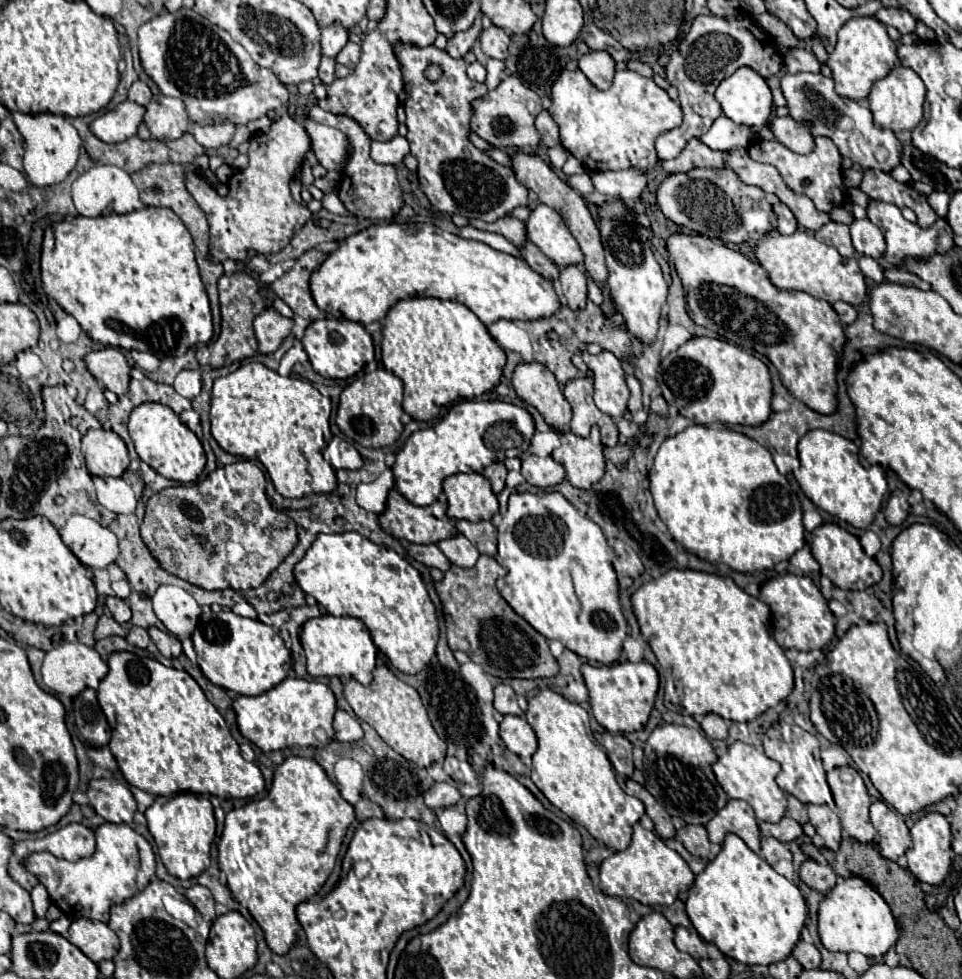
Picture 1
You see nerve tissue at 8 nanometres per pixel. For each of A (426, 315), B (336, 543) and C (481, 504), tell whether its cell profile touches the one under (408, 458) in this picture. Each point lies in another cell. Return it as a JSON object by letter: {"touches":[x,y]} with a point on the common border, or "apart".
{"A":{"touches":[460,401]},"B":"apart","C":{"touches":[458,472]}}

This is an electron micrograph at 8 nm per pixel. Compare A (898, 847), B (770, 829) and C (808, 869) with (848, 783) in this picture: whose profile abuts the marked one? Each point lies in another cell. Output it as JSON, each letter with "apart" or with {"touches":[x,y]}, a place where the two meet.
{"A":{"touches":[871,821]},"B":"apart","C":"apart"}

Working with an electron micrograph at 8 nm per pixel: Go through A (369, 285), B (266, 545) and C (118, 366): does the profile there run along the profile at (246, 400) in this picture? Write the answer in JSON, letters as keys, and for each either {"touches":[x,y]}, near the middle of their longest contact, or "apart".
{"A":"apart","B":{"touches":[256,461]},"C":"apart"}

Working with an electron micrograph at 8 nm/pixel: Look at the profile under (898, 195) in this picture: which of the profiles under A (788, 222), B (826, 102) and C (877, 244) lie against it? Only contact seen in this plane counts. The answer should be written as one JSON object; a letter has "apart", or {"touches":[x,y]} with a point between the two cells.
{"A":"apart","B":{"touches":[877,169]},"C":"apart"}

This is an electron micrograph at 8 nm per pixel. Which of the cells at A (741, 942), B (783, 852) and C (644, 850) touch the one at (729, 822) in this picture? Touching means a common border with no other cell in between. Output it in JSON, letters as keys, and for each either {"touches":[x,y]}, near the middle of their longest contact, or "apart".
{"A":{"touches":[741,840]},"B":{"touches":[760,845]},"C":"apart"}

